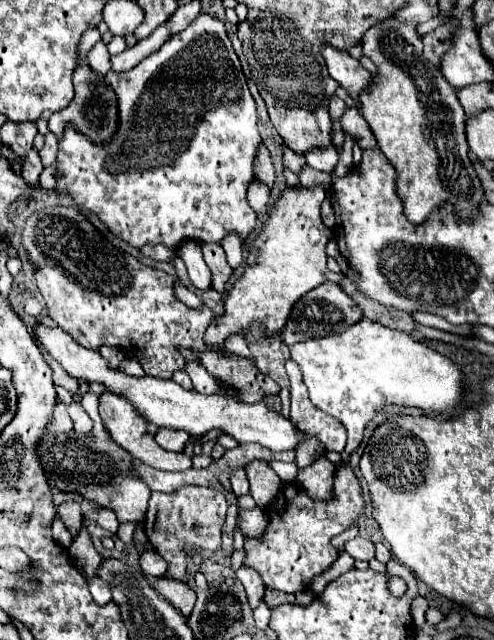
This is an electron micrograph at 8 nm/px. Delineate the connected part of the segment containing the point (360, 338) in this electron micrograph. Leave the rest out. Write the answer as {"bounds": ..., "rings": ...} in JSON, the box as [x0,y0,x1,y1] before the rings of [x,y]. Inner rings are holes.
{"bounds":[289,318,467,454],"rings":[[[369,318],[343,334],[299,342],[289,350],[291,360],[299,364],[311,402],[345,426],[347,454],[359,448],[363,430],[385,406],[411,406],[441,414],[453,410],[467,392],[465,374],[455,362],[407,332],[391,330]]]}

